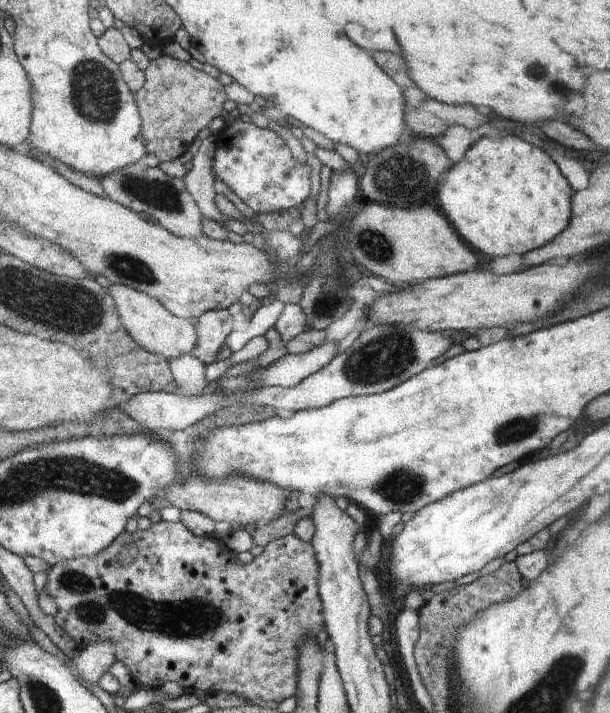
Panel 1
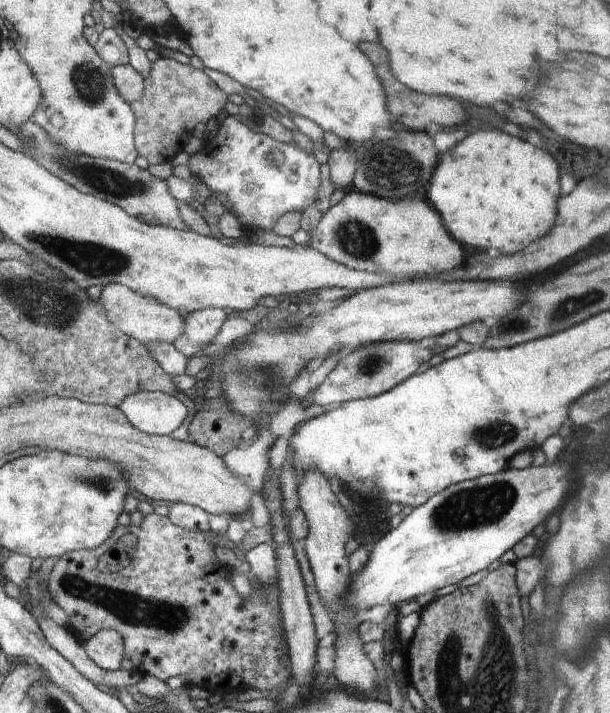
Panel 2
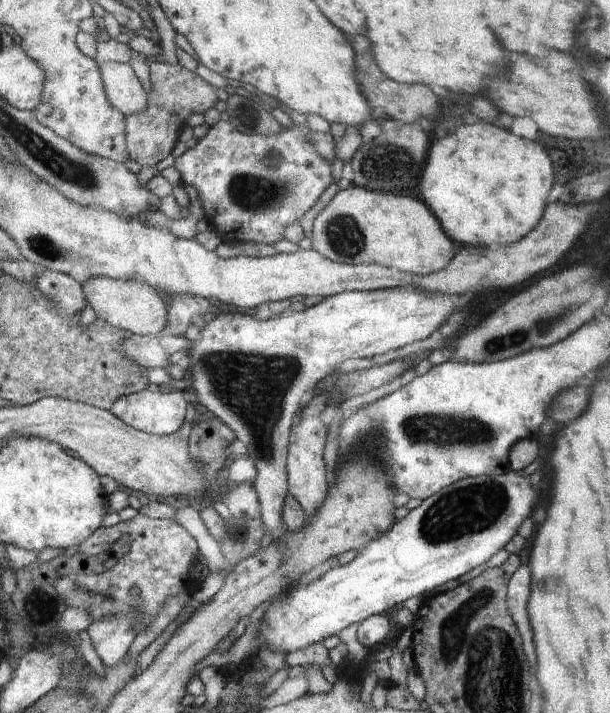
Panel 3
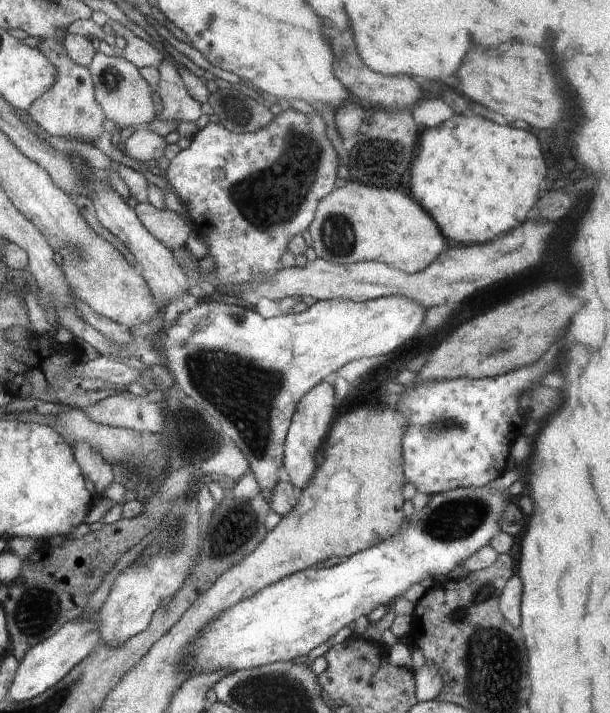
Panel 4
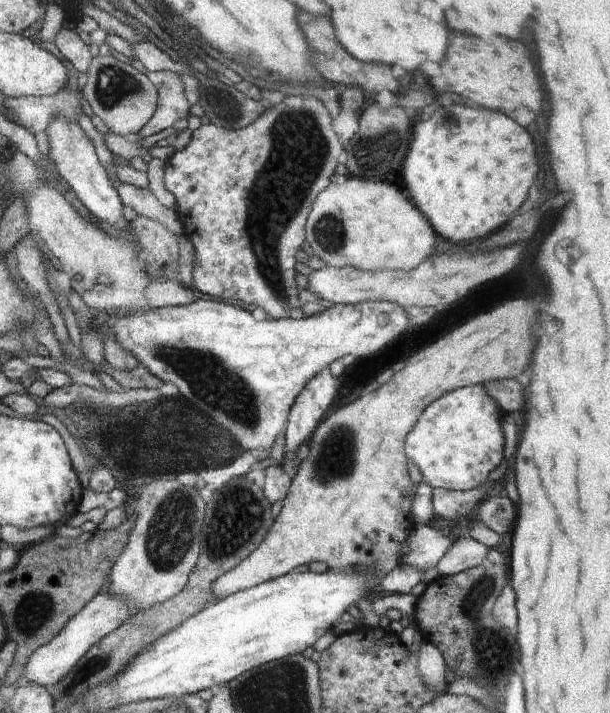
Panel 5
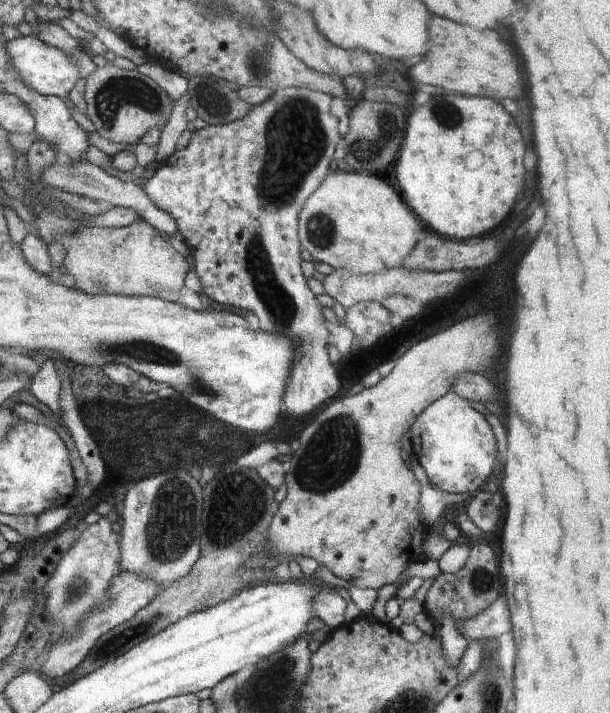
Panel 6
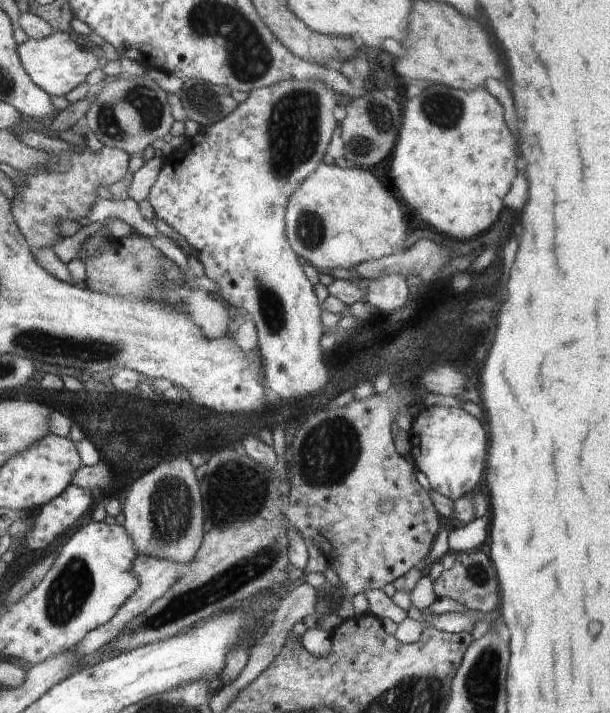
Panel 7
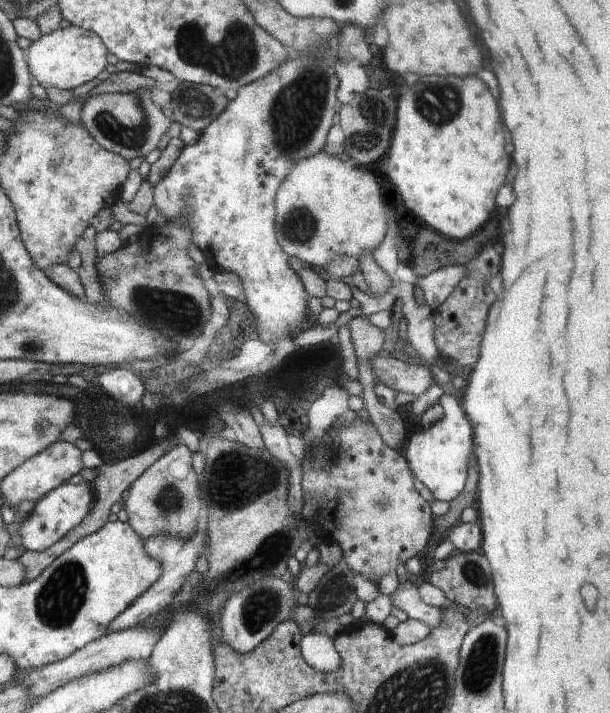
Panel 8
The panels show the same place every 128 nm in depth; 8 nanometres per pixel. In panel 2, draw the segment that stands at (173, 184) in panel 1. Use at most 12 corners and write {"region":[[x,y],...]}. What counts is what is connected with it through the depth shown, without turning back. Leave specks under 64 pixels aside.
{"region":[[31,119],[22,154],[126,214],[187,230],[169,183],[136,163],[70,154]]}

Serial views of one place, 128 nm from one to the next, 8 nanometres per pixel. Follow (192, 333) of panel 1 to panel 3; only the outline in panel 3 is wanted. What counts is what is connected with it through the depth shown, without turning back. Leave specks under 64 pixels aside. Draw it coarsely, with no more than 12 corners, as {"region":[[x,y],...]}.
{"region":[[140,280],[81,285],[98,319],[133,335],[166,328],[168,306]]}

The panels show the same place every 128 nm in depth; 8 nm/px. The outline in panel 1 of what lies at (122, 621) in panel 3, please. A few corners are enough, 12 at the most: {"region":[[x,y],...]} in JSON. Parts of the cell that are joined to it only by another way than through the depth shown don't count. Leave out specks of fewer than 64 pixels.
{"region":[[112,640],[86,646],[72,664],[82,682],[101,680],[116,660]]}

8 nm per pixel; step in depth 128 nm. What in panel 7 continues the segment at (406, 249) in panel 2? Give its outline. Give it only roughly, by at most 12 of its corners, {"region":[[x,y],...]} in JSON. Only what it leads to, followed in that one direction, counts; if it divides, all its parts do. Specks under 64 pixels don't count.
{"region":[[318,165],[290,246],[322,273],[387,257],[408,230],[359,167]]}

